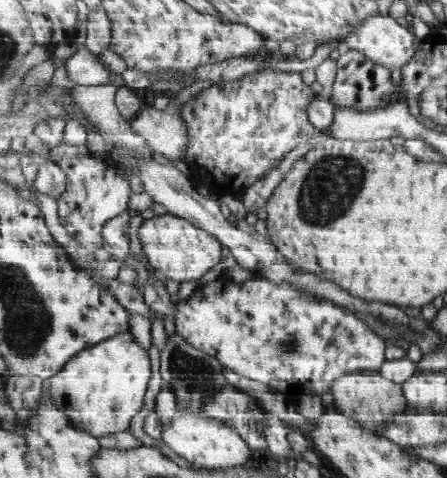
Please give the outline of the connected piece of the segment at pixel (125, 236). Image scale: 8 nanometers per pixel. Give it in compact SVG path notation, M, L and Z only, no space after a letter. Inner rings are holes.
M125 211L119 217L107 222L103 229L104 249L115 261L124 262L131 253L129 226L131 226L131 214Z

